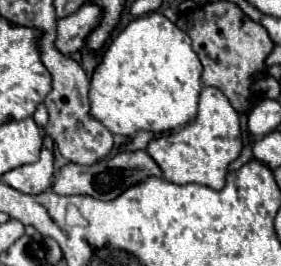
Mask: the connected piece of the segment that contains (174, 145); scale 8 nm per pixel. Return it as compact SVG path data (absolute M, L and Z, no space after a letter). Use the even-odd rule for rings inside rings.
M217 87L201 89L199 111L189 125L177 131L171 131L169 135L155 137L147 145L147 153L163 169L163 177L167 181L173 181L179 185L199 183L211 189L221 189L225 185L227 165L239 157L241 149L243 149L243 143L241 143L239 115L231 107L229 99Z

